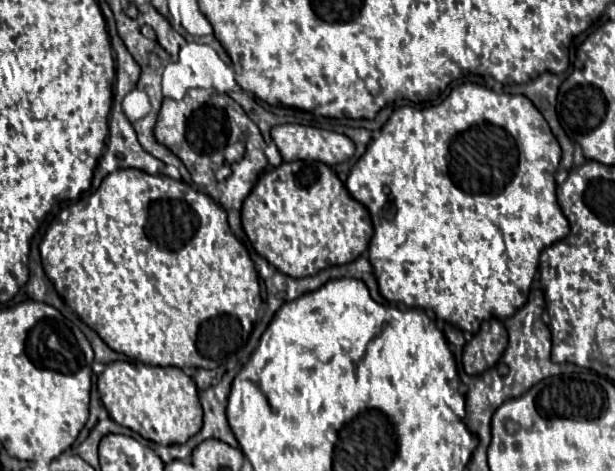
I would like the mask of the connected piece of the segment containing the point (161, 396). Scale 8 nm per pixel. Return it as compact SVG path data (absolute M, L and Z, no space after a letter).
M115 361L105 367L97 381L101 401L111 419L159 445L185 443L203 425L203 411L195 381L179 367L151 367Z

